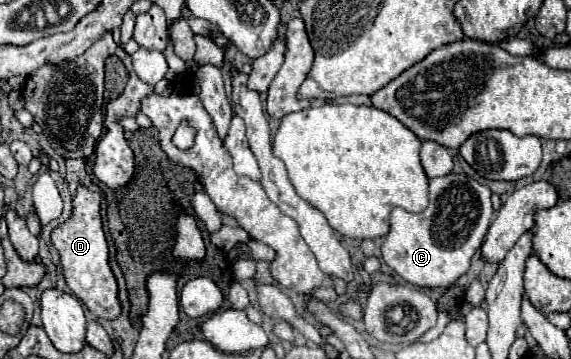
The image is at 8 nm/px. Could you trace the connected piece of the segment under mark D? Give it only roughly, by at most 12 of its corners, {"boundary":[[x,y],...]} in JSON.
{"boundary":[[78,187],[52,231],[66,285],[96,315],[120,315],[102,193]]}

